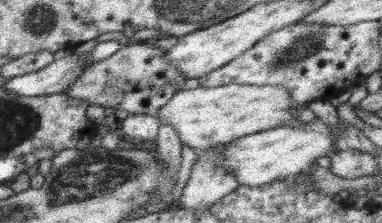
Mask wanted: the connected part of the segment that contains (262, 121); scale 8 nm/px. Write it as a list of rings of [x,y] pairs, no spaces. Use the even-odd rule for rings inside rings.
[[[227,84],[210,88],[199,86],[188,90],[182,88],[155,113],[158,113],[160,124],[176,129],[182,146],[202,152],[214,146],[228,145],[256,132],[284,127],[294,118],[306,123],[318,119],[309,108],[292,113],[291,108],[295,105],[297,104],[291,99],[286,87]]]

